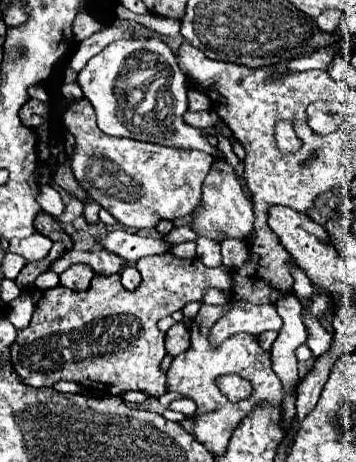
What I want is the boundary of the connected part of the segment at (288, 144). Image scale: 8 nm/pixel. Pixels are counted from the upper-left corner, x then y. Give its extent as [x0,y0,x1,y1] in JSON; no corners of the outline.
[276,121,300,153]

